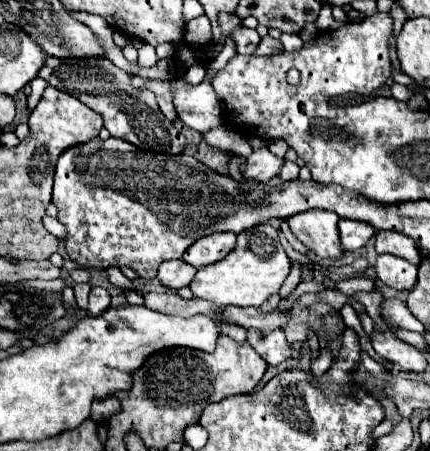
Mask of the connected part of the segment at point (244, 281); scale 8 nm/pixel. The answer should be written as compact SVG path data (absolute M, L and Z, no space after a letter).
M257 224L237 236L237 246L227 258L199 268L191 282L191 290L197 298L217 306L261 306L281 288L289 270L291 260L279 242L277 230L271 224Z

